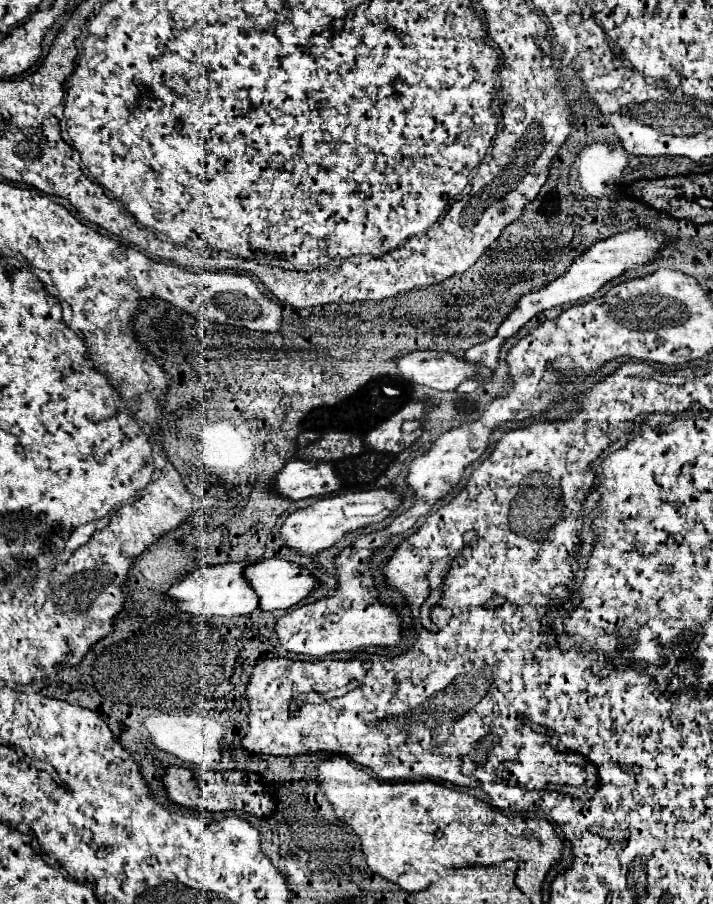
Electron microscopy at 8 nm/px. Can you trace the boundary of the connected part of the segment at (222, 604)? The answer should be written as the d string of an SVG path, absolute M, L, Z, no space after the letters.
M250 560L242 562L228 562L218 566L200 568L188 576L184 576L178 584L168 590L168 596L178 604L182 612L192 614L206 614L206 616L242 616L250 614L258 608L258 596L254 588L244 580L244 568L252 564Z

